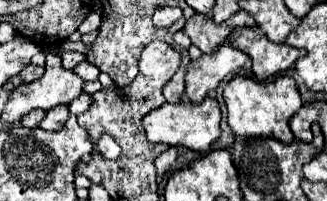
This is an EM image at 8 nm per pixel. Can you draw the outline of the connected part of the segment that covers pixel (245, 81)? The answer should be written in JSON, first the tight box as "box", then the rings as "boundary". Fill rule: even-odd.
{"box":[224,76,302,144],"boundary":[[[234,76],[224,88],[224,100],[228,108],[228,126],[240,138],[274,138],[284,144],[294,142],[294,134],[288,126],[288,120],[302,108],[302,100],[296,88],[296,82],[288,76],[282,76],[274,82],[260,84],[248,76]]]}

